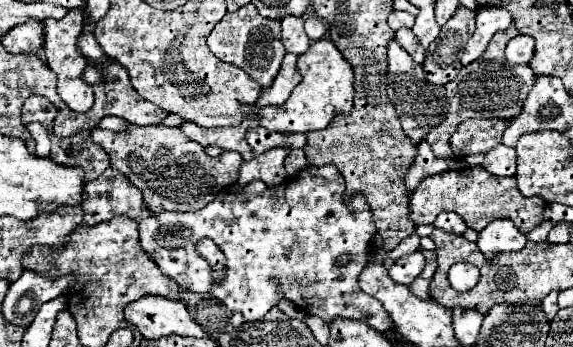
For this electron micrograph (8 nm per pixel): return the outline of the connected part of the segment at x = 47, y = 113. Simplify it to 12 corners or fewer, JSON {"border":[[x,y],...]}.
{"border":[[30,96],[22,106],[24,124],[52,128],[58,108],[48,98]]}

